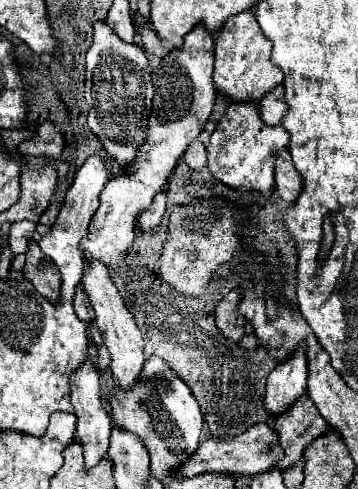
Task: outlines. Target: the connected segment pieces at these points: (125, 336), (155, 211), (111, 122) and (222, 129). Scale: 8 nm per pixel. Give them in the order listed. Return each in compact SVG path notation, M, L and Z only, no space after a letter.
M87 259L87 271L83 273L79 287L85 291L85 295L91 301L91 307L95 309L97 317L95 317L95 325L99 327L101 335L103 335L103 345L107 347L107 351L111 353L111 371L113 371L113 379L115 385L119 387L129 387L131 383L135 383L145 357L143 357L143 337L141 331L133 319L133 315L127 311L125 301L121 297L121 293L117 291L117 287L113 285L107 267L97 261L97 259Z
M167 187L153 197L153 203L151 203L149 209L145 209L145 211L139 213L137 221L139 221L141 229L151 231L153 227L157 227L161 223L161 217L165 213L165 199L167 199Z
M105 21L95 23L93 43L85 57L87 57L87 73L85 73L87 79L83 95L91 107L87 123L89 127L107 127L109 133L93 133L93 135L101 141L105 155L109 155L109 161L117 161L121 169L129 167L127 163L137 159L139 147L147 141L147 119L151 111L149 101L153 99L149 59L139 45L123 43L107 27Z
M231 103L225 115L219 119L211 141L207 145L207 169L223 185L237 189L241 193L257 191L263 199L269 199L273 193L273 163L271 155L287 147L289 135L283 125L265 125L259 119L259 109L253 103L251 107L241 107L241 103Z

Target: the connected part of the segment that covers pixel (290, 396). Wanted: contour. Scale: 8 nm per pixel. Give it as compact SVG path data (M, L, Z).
M303 347L291 355L287 361L279 363L265 385L265 409L269 415L277 417L285 413L303 393L307 383L307 359Z

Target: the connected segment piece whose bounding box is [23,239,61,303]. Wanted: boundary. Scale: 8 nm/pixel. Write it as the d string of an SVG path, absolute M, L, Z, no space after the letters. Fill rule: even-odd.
M31 239L25 257L27 257L27 263L23 267L23 275L33 283L33 287L43 297L47 297L51 303L55 303L59 299L59 287L61 287L57 267L51 263L51 259L47 255L43 255L43 251L39 249L35 239Z

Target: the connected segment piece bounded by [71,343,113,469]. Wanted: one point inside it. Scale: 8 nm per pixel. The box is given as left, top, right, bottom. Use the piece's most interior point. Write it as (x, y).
(93, 424)

